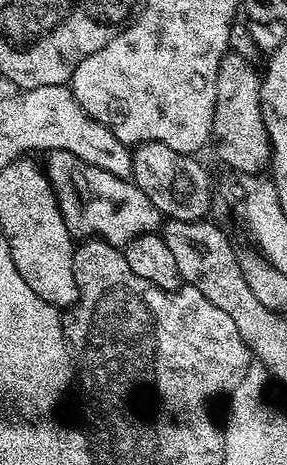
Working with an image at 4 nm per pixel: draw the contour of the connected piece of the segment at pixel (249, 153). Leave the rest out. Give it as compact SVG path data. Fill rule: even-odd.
M228 50L217 70L217 98L213 110L211 140L215 152L239 174L259 174L271 163L271 143L261 110L263 81L254 63L241 54Z

